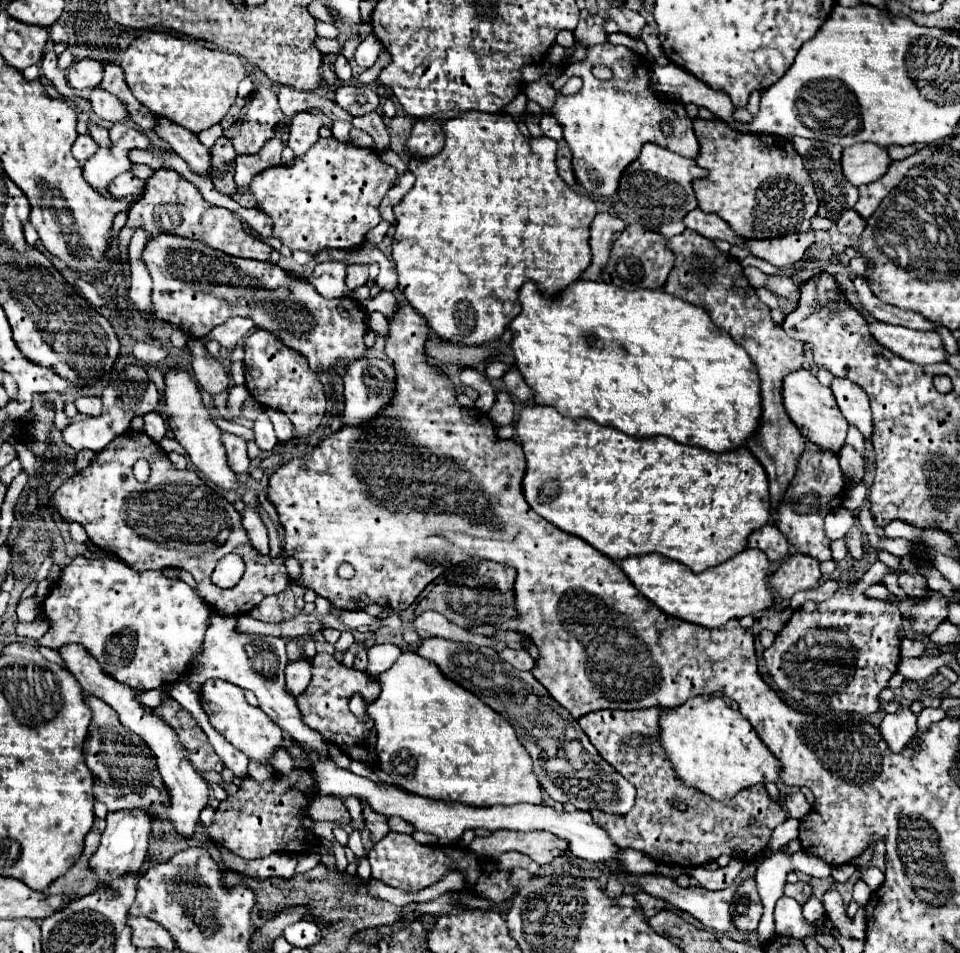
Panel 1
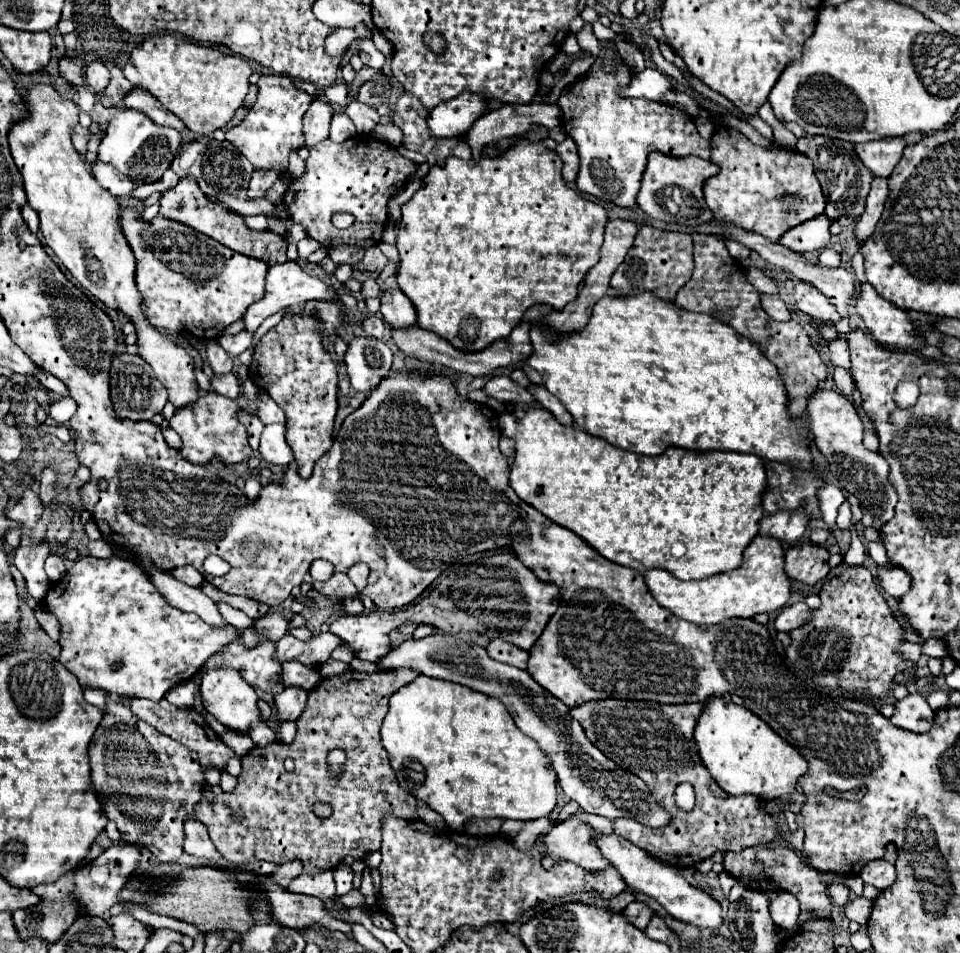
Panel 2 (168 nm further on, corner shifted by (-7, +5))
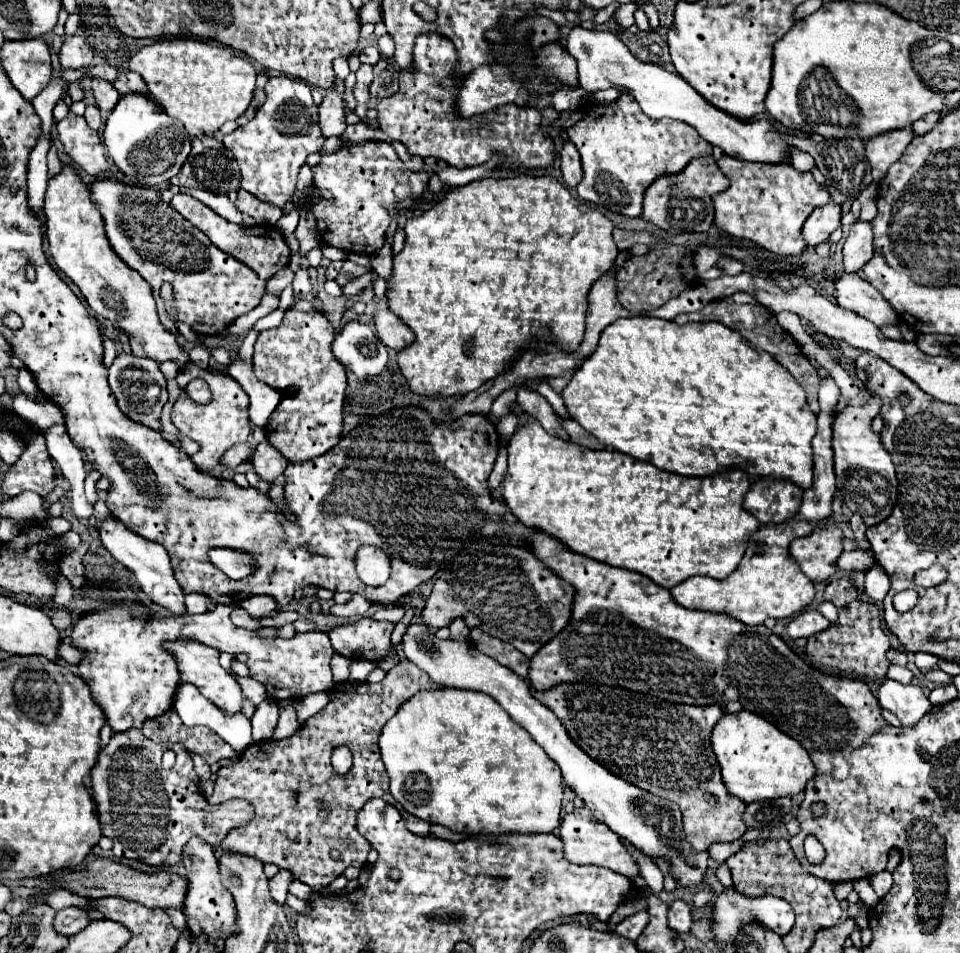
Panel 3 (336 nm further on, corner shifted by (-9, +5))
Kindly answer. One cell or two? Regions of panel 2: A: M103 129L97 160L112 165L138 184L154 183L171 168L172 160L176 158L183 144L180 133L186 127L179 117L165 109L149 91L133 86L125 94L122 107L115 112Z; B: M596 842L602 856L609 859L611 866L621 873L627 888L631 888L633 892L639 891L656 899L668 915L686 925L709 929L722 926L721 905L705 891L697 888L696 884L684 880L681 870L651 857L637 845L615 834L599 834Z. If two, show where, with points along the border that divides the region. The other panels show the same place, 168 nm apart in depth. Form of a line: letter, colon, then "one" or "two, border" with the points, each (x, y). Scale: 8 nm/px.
A: two, border (122, 107), (134, 108), (149, 116), (158, 124), (171, 126), (180, 132)
B: one

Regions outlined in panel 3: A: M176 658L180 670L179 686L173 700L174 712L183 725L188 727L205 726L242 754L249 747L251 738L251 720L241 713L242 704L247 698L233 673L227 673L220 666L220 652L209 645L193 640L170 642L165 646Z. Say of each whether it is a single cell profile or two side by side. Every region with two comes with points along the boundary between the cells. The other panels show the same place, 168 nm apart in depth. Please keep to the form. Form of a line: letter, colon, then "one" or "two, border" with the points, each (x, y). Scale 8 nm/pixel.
A: two, border (179, 684), (181, 682), (192, 683), (224, 712), (240, 713)

